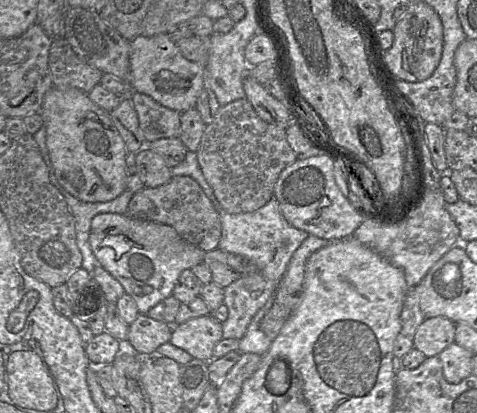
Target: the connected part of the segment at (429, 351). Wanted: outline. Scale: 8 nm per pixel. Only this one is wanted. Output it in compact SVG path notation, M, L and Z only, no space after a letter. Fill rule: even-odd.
M443 316L424 319L412 337L414 348L426 357L438 354L455 342L455 323Z

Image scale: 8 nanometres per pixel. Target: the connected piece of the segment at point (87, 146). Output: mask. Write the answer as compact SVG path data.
M52 87L46 92L44 96L40 114L42 115L43 124L45 125L46 129L46 147L48 150L52 168L58 183L66 192L83 202L103 203L115 199L126 190L126 167L128 165L128 160L130 160L130 157L132 155L129 155L129 153L126 151L125 143L119 132L113 125L109 117L109 113L101 109L93 101L91 101L87 93L76 88L59 89L57 87Z

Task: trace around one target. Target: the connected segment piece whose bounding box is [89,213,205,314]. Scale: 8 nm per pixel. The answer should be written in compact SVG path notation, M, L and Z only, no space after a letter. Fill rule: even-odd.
M97 214L91 221L89 239L98 265L122 285L140 314L147 314L160 301L172 295L184 270L204 263L205 251L185 241L172 227L128 214Z

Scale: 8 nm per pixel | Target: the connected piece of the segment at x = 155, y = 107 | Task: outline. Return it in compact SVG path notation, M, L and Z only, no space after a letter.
M139 92L131 95L138 116L139 128L146 142L180 135L179 112L162 106L151 97Z

